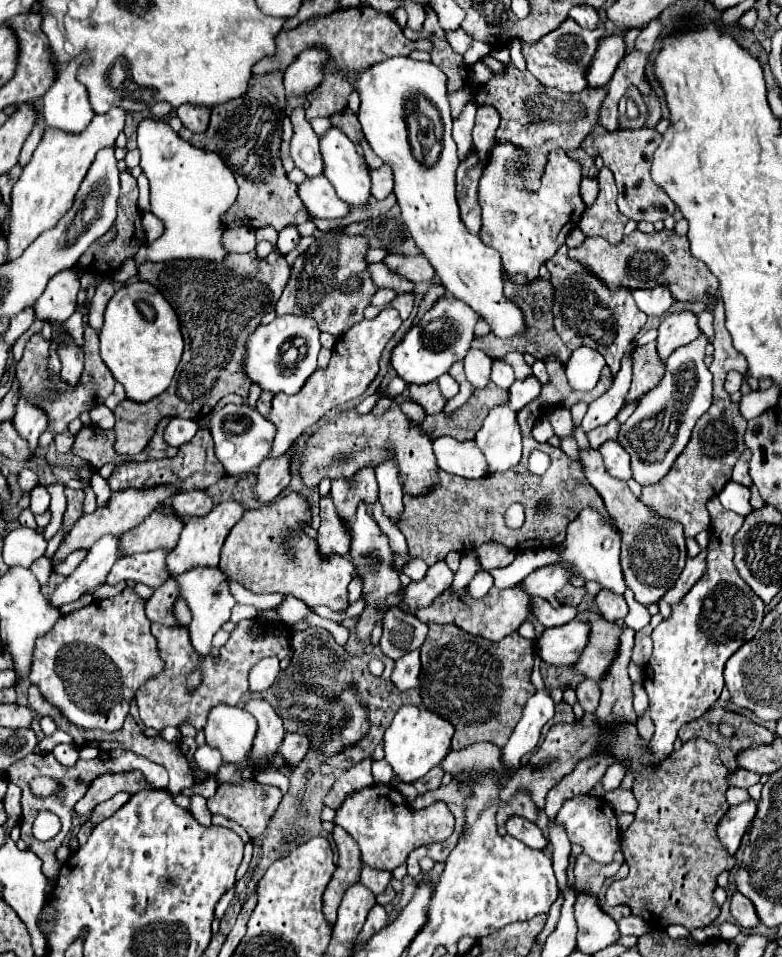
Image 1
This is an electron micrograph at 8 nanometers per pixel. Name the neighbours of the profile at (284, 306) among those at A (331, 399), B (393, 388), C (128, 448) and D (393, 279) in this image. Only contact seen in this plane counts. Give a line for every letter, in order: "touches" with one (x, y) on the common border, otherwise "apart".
A: touches (351, 326)
B: apart
C: touches (283, 289)
D: touches (371, 276)

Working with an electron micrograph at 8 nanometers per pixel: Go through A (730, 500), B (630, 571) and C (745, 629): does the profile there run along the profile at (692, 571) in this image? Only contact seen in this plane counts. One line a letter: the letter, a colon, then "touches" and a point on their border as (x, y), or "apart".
A: apart
B: touches (677, 579)
C: touches (696, 582)

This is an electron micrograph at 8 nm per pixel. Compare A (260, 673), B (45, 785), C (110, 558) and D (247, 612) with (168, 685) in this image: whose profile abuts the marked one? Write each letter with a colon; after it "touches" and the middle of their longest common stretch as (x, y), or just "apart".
A: touches (255, 664)
B: apart
C: apart
D: touches (247, 619)

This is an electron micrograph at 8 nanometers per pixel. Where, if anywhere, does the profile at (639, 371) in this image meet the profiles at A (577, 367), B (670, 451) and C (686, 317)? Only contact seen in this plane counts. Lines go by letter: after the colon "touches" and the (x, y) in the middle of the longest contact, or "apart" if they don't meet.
A: apart
B: touches (657, 383)
C: touches (657, 352)

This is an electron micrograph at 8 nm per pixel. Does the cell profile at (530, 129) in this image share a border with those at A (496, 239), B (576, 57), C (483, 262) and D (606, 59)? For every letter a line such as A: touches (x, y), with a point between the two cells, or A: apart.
A: touches (542, 172)
B: touches (552, 87)
C: touches (449, 106)
D: touches (597, 87)

